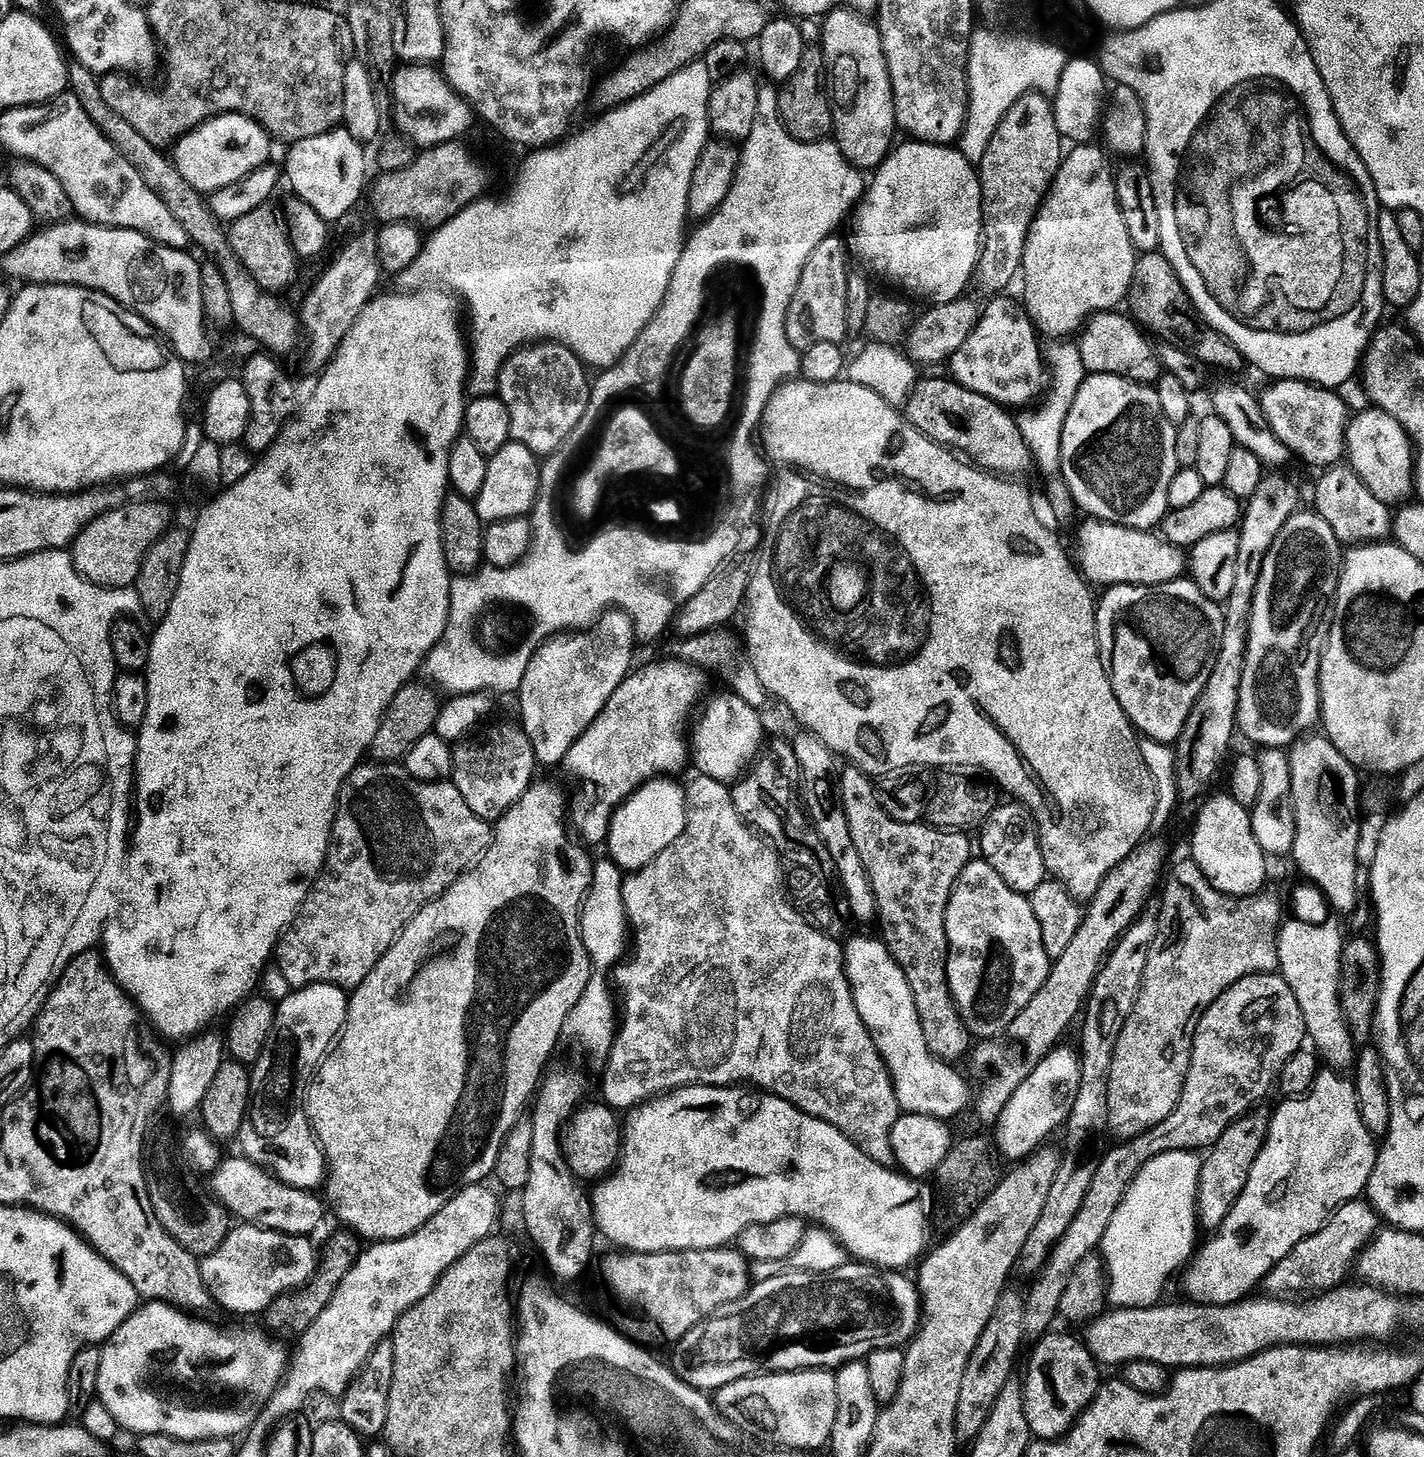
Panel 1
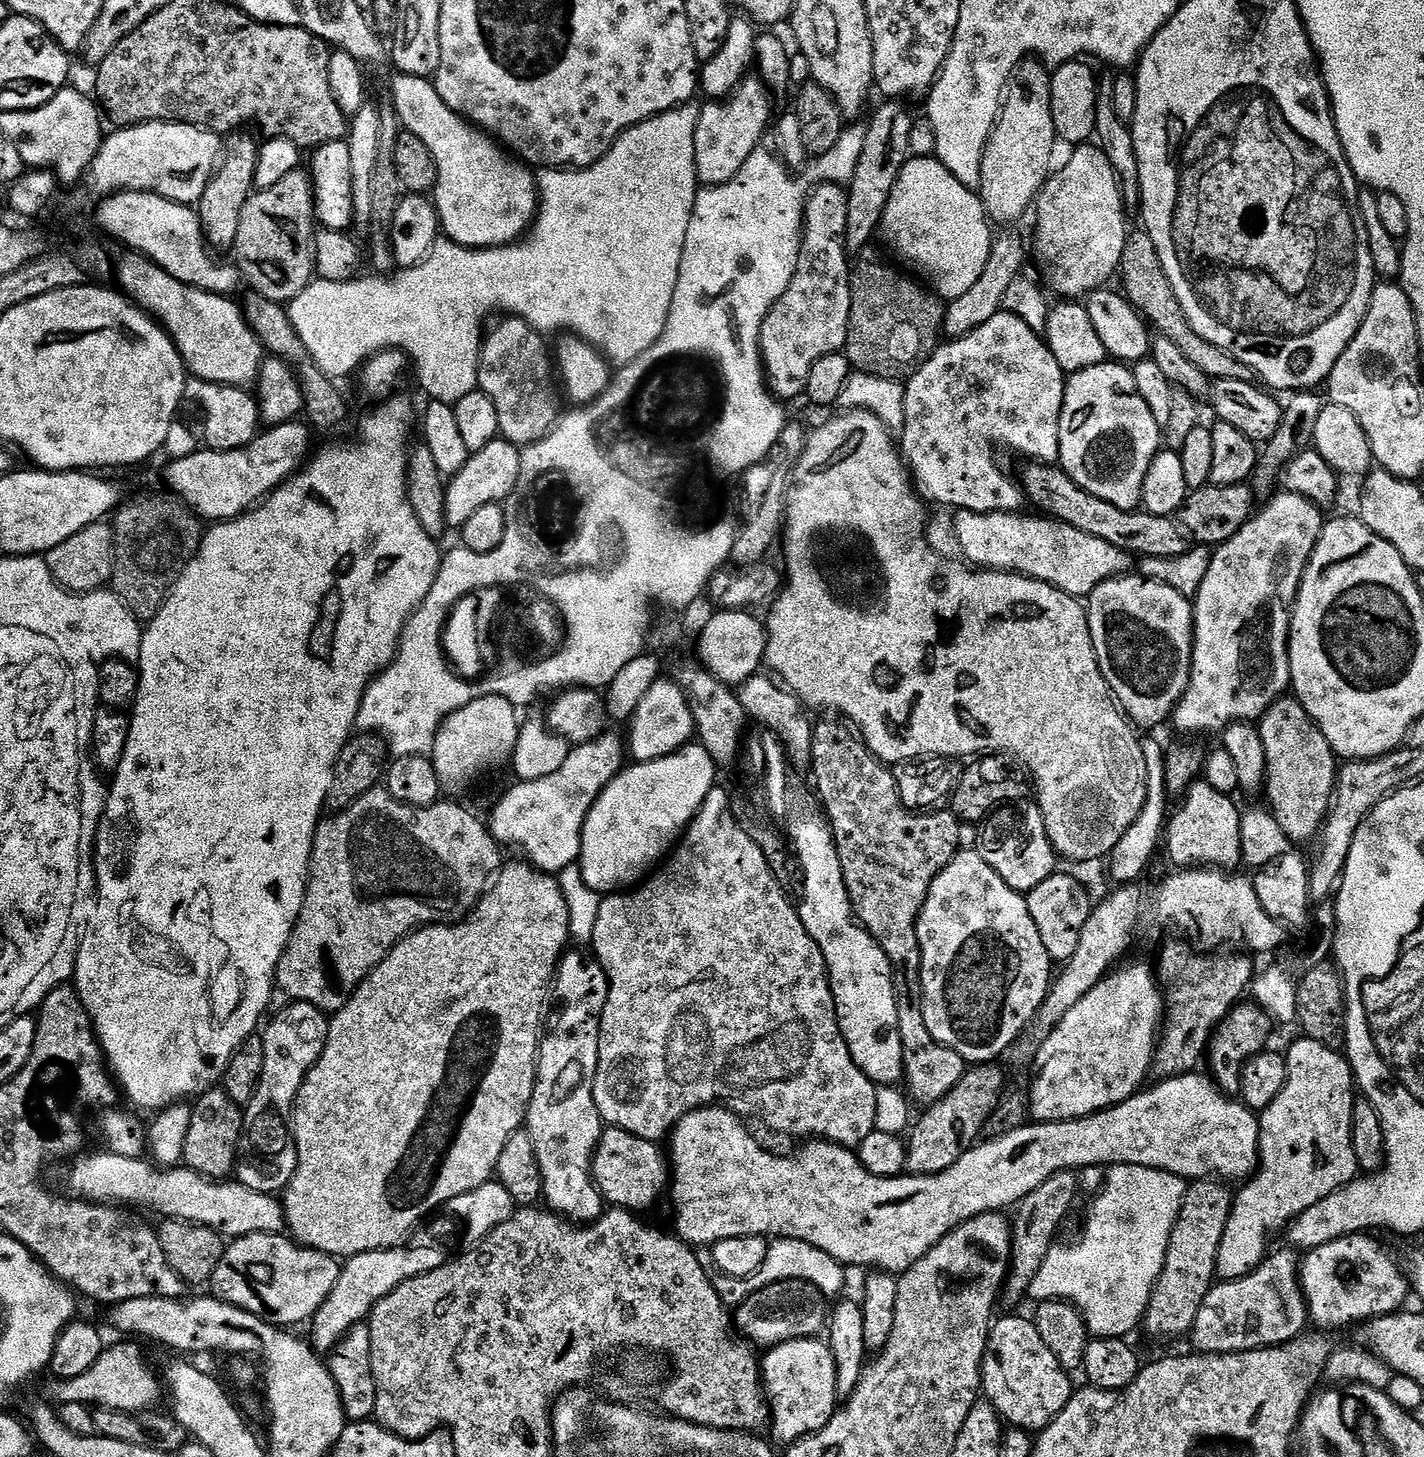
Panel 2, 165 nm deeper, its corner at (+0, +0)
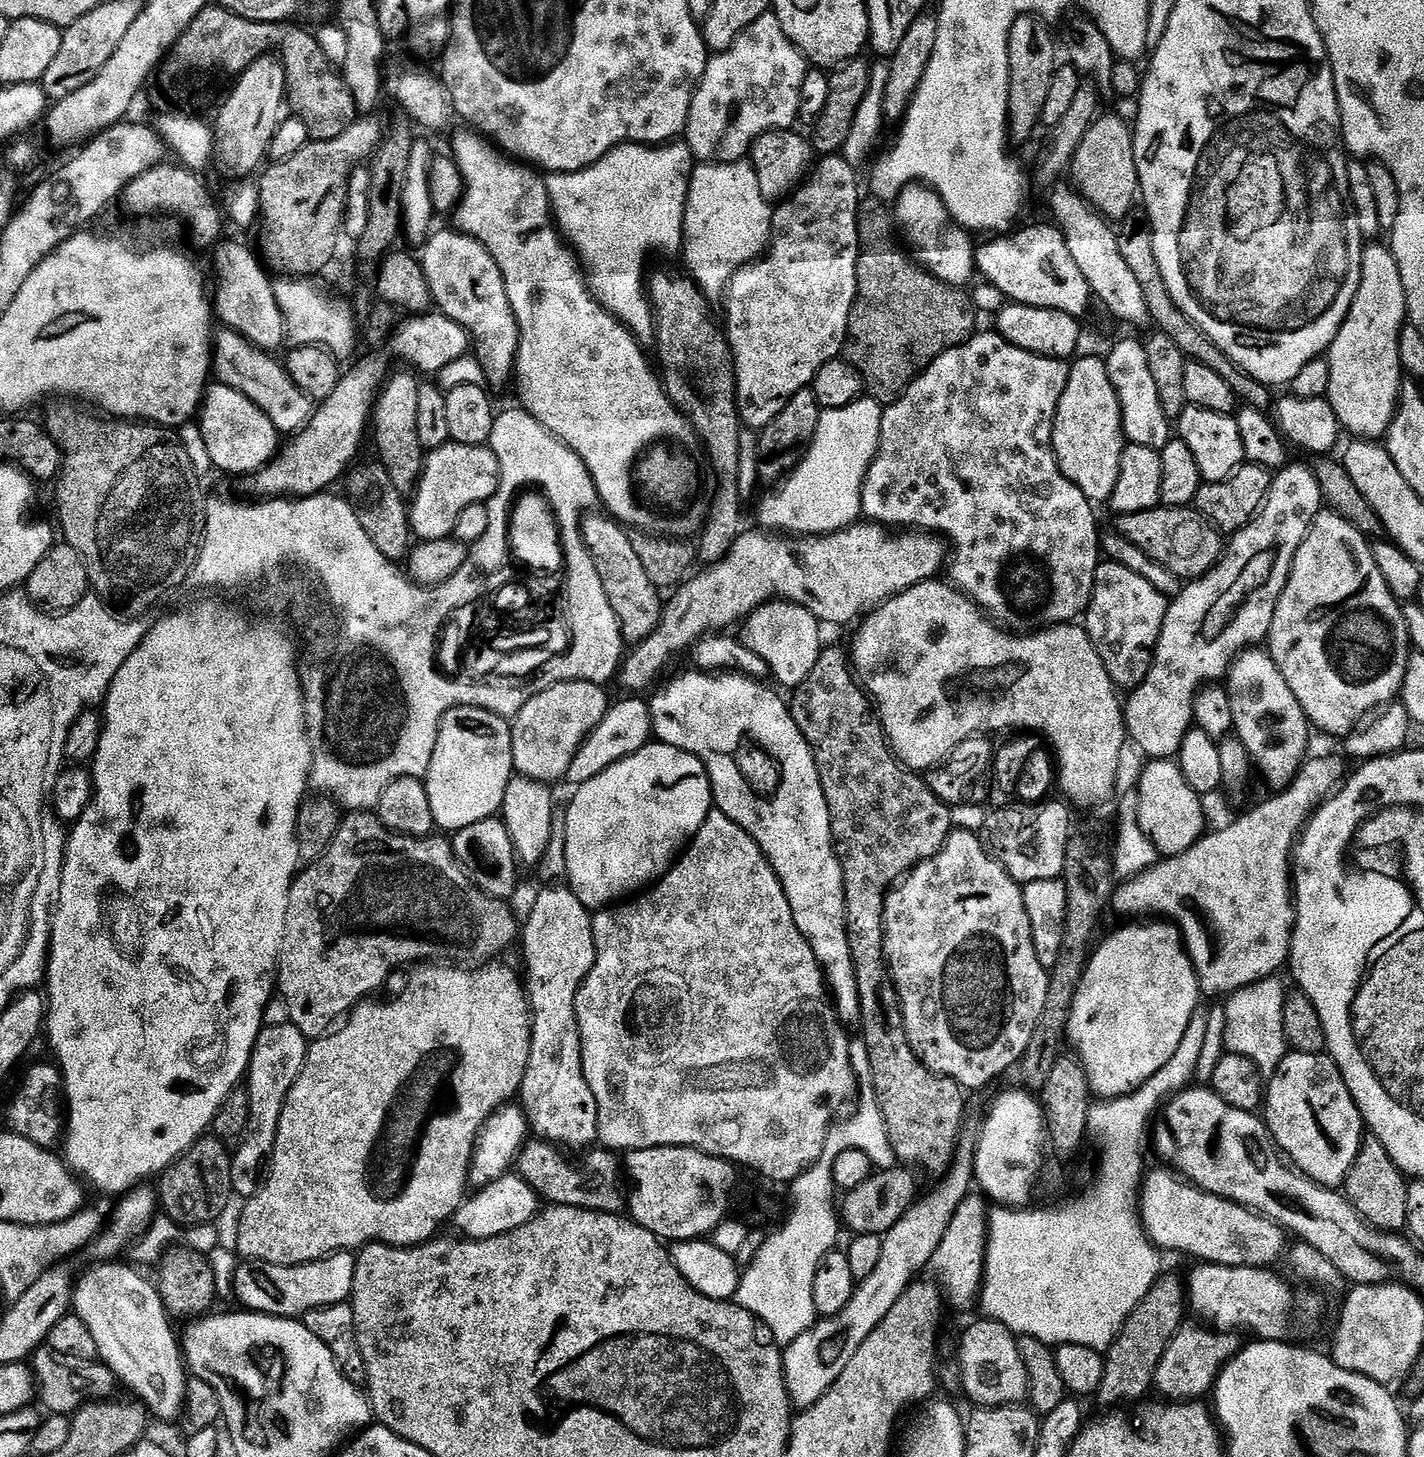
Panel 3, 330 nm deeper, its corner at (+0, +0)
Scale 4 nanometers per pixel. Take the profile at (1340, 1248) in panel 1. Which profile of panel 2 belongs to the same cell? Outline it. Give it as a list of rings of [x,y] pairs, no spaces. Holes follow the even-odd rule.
[[[1292,1250],[1288,1252],[1273,1251],[1271,1255],[1264,1259],[1248,1276],[1243,1276],[1237,1280],[1226,1280],[1223,1282],[1213,1283],[1212,1288],[1206,1294],[1206,1298],[1202,1302],[1202,1310],[1198,1310],[1198,1318],[1194,1318],[1192,1323],[1192,1331],[1190,1339],[1197,1353],[1200,1354],[1219,1354],[1221,1352],[1249,1352],[1250,1350],[1258,1350],[1259,1348],[1275,1348],[1278,1344],[1288,1344],[1295,1340],[1297,1336],[1305,1331],[1304,1327],[1309,1327],[1310,1317],[1308,1314],[1308,1303],[1304,1300],[1304,1291],[1300,1288],[1300,1266],[1301,1261],[1298,1259],[1297,1253]]]

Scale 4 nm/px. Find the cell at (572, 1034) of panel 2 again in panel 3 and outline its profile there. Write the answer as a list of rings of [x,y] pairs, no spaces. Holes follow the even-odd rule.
[[[544,888],[532,904],[532,913],[529,914],[528,921],[525,924],[523,921],[522,944],[523,940],[524,956],[528,959],[526,991],[532,1009],[532,1045],[518,1096],[521,1101],[524,1099],[522,1107],[537,1137],[564,1150],[584,1150],[595,1145],[598,1140],[598,1102],[594,1098],[594,1090],[590,1090],[586,1082],[584,1055],[576,1017],[576,995],[578,990],[584,987],[584,980],[596,961],[592,916],[589,909],[584,908],[579,898],[572,893],[571,888]]]

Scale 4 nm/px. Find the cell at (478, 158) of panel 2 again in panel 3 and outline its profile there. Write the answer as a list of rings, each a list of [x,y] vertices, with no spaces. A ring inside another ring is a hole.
[[[483,135],[460,136],[456,140],[454,159],[460,165],[464,175],[464,198],[454,213],[455,227],[466,236],[472,236],[498,262],[500,273],[504,279],[506,298],[510,298],[510,306],[514,310],[514,318],[520,327],[520,345],[516,347],[516,370],[514,373],[514,388],[520,391],[519,407],[527,411],[546,429],[555,435],[566,446],[572,448],[581,456],[582,462],[588,467],[596,484],[596,494],[599,503],[605,504],[607,515],[629,529],[637,530],[644,524],[657,522],[662,514],[670,514],[670,510],[679,510],[682,502],[696,489],[696,464],[692,464],[692,436],[696,433],[691,420],[673,404],[668,397],[657,369],[648,365],[644,357],[645,349],[639,340],[632,335],[626,325],[620,323],[595,296],[592,295],[586,273],[578,259],[577,253],[562,239],[552,215],[552,204],[548,200],[548,186],[545,177],[539,171],[509,158],[495,144],[489,142]]]

